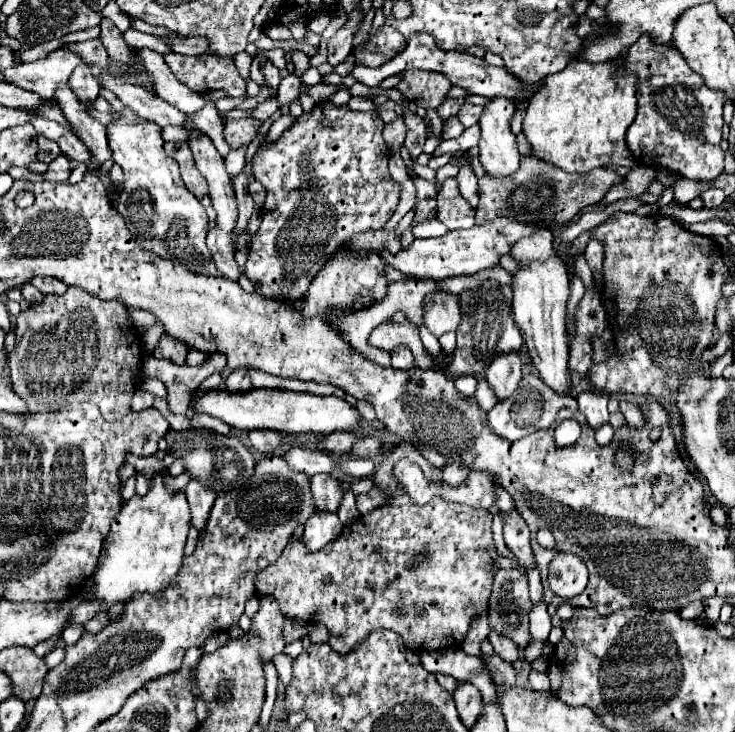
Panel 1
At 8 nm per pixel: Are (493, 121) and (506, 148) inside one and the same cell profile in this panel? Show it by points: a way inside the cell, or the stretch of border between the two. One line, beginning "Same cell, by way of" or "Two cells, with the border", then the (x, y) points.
Same cell, by way of (501, 143)

